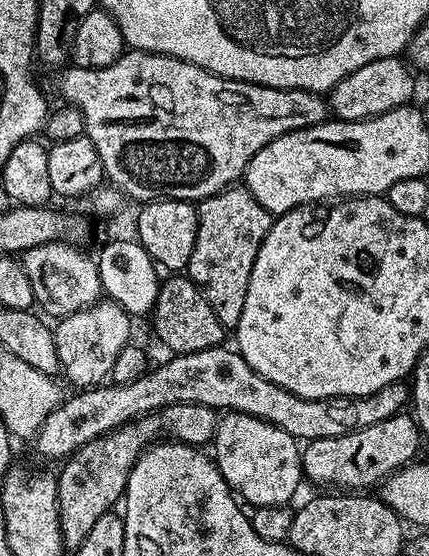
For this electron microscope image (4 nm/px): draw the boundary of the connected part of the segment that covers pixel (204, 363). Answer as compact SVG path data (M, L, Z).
M221 344L202 352L177 354L133 382L101 384L81 389L73 398L65 397L36 433L37 452L44 458L66 460L78 448L90 444L90 440L111 434L134 418L143 418L145 414L174 404L206 404L217 412L249 414L282 428L282 432L290 432L290 436L307 444L326 436L346 436L346 432L378 424L401 413L410 402L410 386L404 380L357 398L303 398L258 376L239 352L226 347Z

